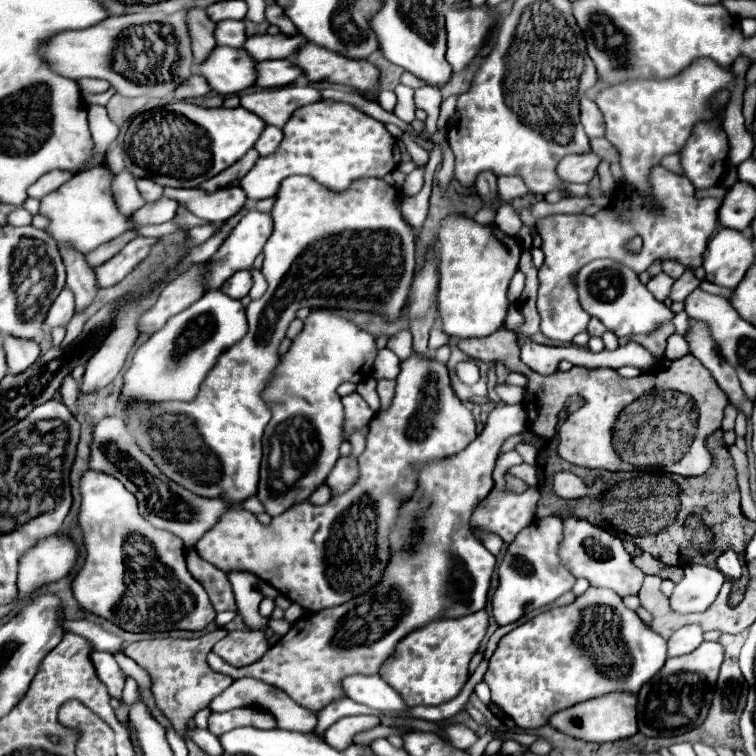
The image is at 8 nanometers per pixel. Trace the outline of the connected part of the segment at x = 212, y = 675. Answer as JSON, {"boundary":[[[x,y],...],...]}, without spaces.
{"boundary":[[[217,628],[215,632],[207,632],[201,638],[155,638],[131,642],[129,646],[125,646],[125,654],[149,672],[153,680],[155,704],[163,712],[163,716],[173,724],[173,730],[179,736],[185,734],[189,720],[199,710],[207,708],[215,696],[219,696],[229,684],[233,684],[231,676],[215,672],[207,664],[207,654],[225,636],[227,630]]]}

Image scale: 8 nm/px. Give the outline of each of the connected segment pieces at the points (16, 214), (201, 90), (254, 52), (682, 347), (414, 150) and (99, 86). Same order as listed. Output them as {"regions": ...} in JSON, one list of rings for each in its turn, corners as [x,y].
{"regions":[[[[15,208],[11,214],[9,214],[9,224],[17,224],[17,226],[25,226],[25,224],[31,224],[31,214],[25,210],[25,208]]],[[[191,74],[189,80],[185,80],[183,84],[179,84],[175,90],[173,90],[173,98],[175,100],[185,100],[185,98],[197,98],[197,96],[203,96],[209,92],[209,86],[207,82],[203,80],[203,76],[199,74]]],[[[249,36],[243,44],[243,50],[257,62],[263,60],[275,60],[275,58],[289,58],[297,52],[297,48],[305,42],[305,38],[299,36]]],[[[671,334],[667,338],[667,352],[665,352],[665,356],[675,360],[675,358],[681,358],[685,354],[689,354],[689,344],[685,342],[685,338],[679,336],[679,334]]],[[[403,134],[403,142],[405,142],[405,146],[407,146],[407,152],[411,154],[413,164],[415,164],[417,168],[423,168],[423,166],[427,164],[427,160],[429,160],[429,154],[427,154],[423,148],[419,148],[419,146],[411,140],[409,134]]],[[[81,78],[81,80],[77,80],[77,84],[79,84],[83,94],[99,94],[99,92],[105,92],[109,88],[109,82],[93,80],[93,78]]]]}

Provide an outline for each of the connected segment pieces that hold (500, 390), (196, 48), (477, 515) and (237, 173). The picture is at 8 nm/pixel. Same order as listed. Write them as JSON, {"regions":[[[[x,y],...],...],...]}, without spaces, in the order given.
{"regions":[[[[499,384],[495,386],[495,392],[503,404],[519,404],[523,400],[523,388],[517,388],[517,386]]],[[[201,8],[189,10],[185,16],[185,22],[191,36],[191,50],[193,50],[195,64],[201,64],[209,56],[209,52],[215,48],[215,40],[213,40],[215,22],[211,22],[205,10]]],[[[509,451],[503,456],[497,458],[497,466],[495,466],[495,472],[493,472],[493,478],[495,478],[495,486],[491,490],[491,494],[477,504],[477,508],[473,510],[473,518],[471,518],[471,526],[473,528],[483,528],[483,530],[489,530],[489,532],[495,532],[499,534],[505,542],[511,542],[517,532],[521,532],[521,528],[529,526],[535,518],[535,508],[537,508],[537,500],[539,500],[539,490],[537,488],[529,488],[527,492],[523,494],[511,494],[505,490],[505,480],[503,480],[503,474],[509,470],[515,464],[521,464],[523,458],[516,451]]],[[[251,148],[241,160],[237,160],[233,166],[229,166],[229,168],[223,170],[221,174],[213,176],[211,180],[207,180],[201,188],[205,188],[205,190],[217,190],[217,188],[225,188],[225,186],[229,186],[229,184],[239,182],[239,180],[251,170],[251,166],[255,164],[257,158],[259,158],[259,152],[255,152],[255,148]]]]}

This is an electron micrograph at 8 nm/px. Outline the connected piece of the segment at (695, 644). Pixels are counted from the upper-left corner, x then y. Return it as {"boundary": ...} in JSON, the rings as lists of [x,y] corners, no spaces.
{"boundary":[[[697,624],[683,626],[667,640],[667,644],[669,644],[667,654],[669,656],[685,656],[685,654],[693,652],[695,648],[699,648],[701,642],[703,642],[703,632]]]}

